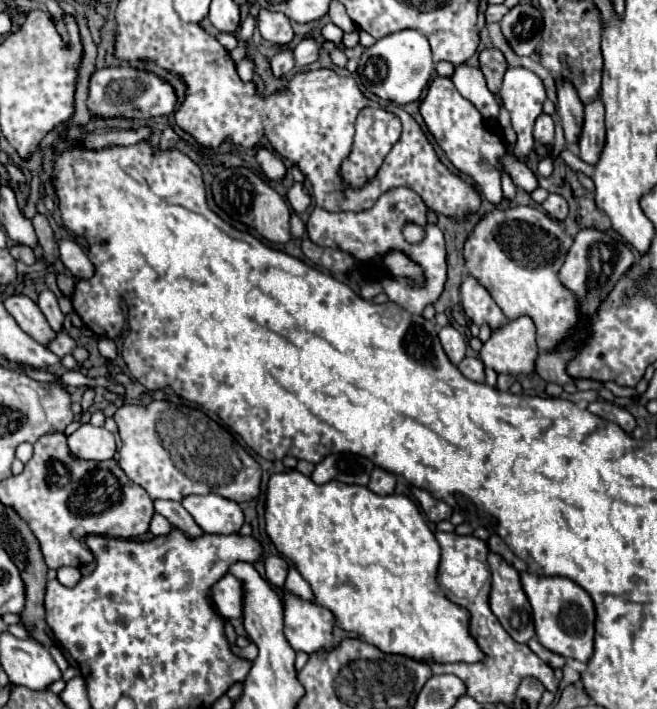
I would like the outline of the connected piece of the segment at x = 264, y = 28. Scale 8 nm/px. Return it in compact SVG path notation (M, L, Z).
M259 9L257 15L257 27L263 39L267 39L273 45L287 47L293 39L291 21L283 13L273 13L269 9Z

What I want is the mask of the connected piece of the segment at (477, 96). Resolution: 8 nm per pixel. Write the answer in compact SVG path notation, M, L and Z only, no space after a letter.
M459 65L459 67L455 67L455 73L453 73L451 81L455 83L457 91L461 95L467 95L467 99L481 111L481 115L487 123L497 125L499 106L494 95L489 93L489 89L485 85L485 77L479 71L479 67Z

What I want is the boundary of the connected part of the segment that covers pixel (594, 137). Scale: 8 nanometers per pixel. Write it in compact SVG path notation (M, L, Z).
M599 97L585 103L585 117L577 145L579 157L585 163L595 165L599 161L601 149L605 145L605 107Z

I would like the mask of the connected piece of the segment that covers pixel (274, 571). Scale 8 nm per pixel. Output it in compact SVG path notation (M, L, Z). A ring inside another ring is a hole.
M267 557L265 559L265 571L267 571L267 581L275 587L281 587L287 579L289 563L283 557Z

